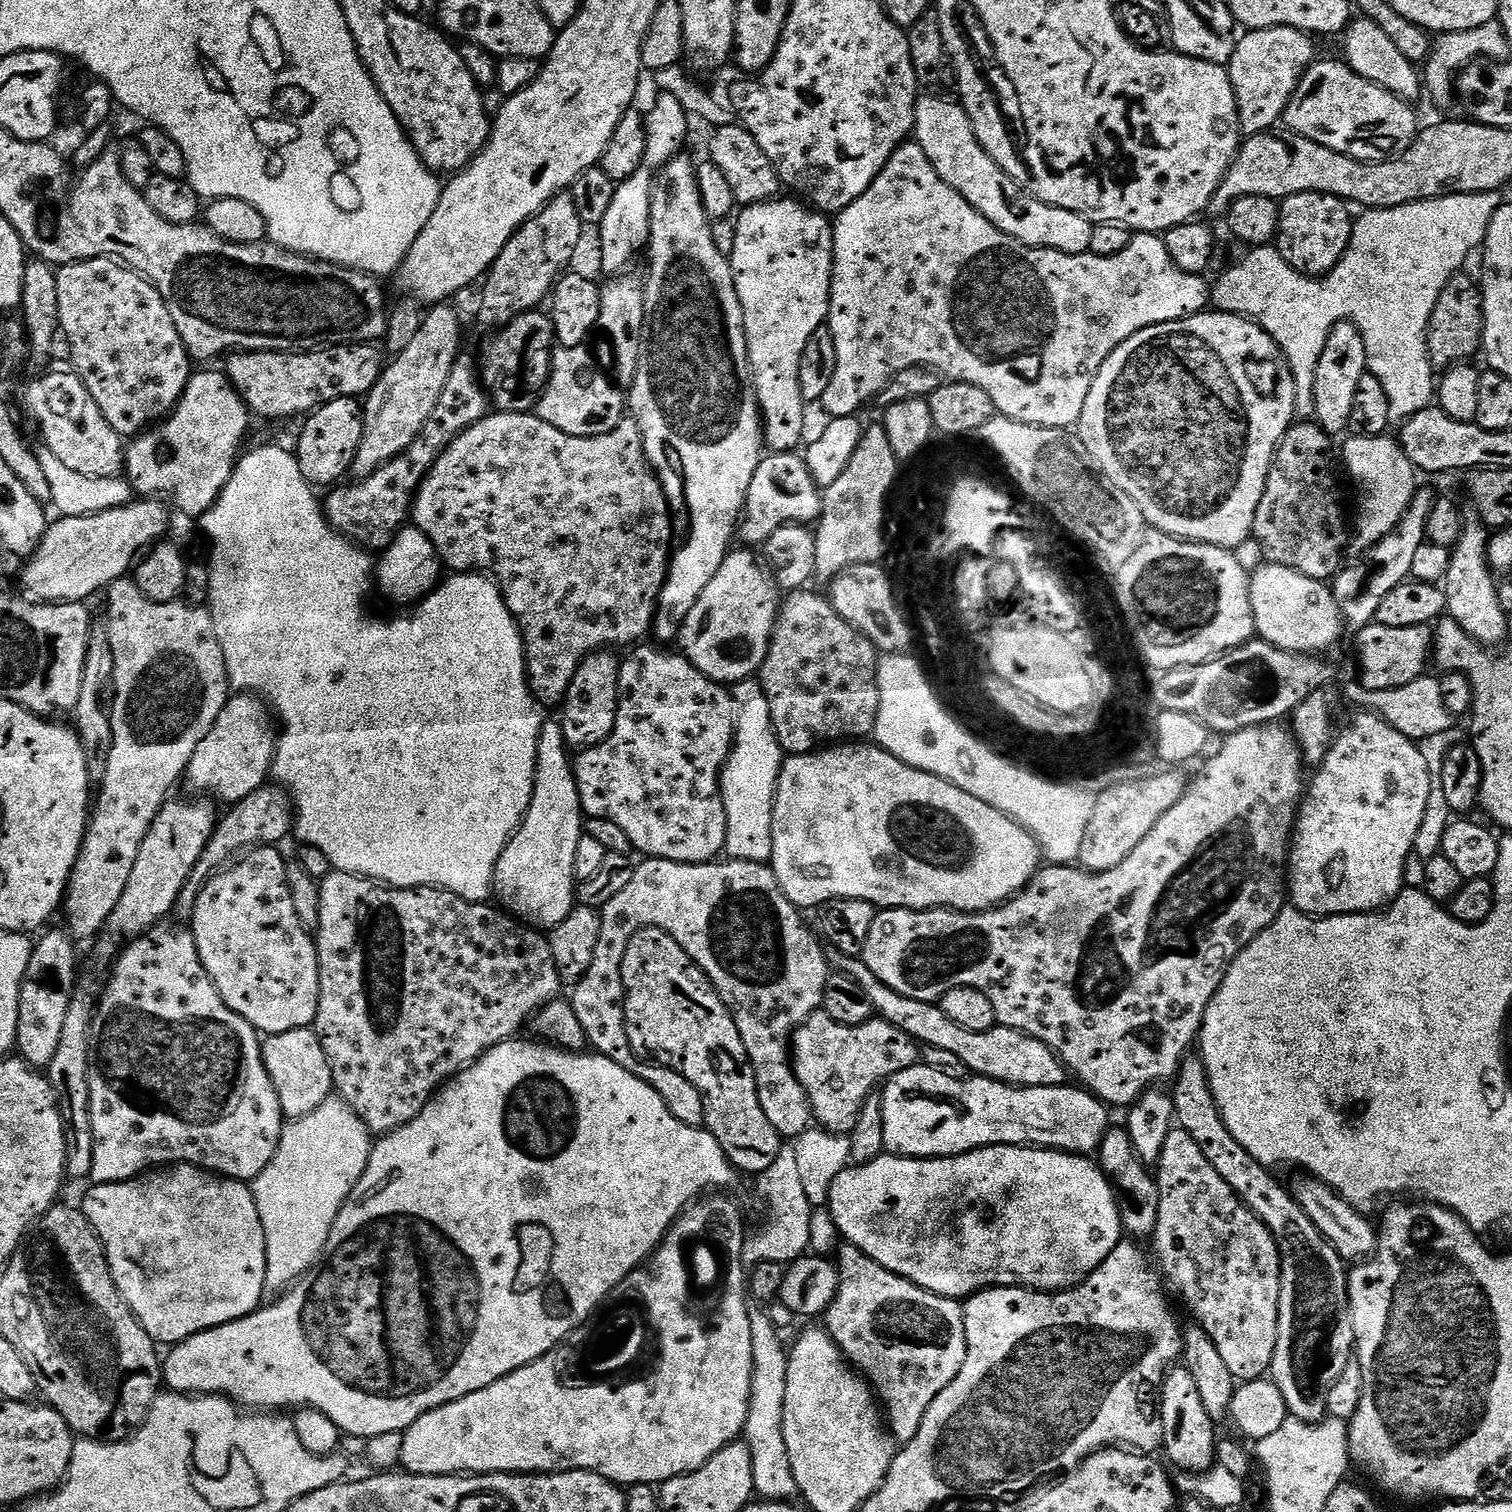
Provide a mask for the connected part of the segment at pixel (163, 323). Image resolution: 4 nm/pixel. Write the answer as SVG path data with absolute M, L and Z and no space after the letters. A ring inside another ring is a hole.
M115 258L75 260L73 264L61 264L59 265L56 277L58 278L58 318L60 319L60 332L63 339L64 336L68 339L68 352L72 355L71 367L80 376L82 382L85 383L86 389L90 390L99 409L102 410L103 417L106 418L107 422L110 422L114 430L117 431L117 434L123 438L135 438L153 422L163 421L182 398L182 394L188 385L188 380L194 371L194 361L189 356L188 350L182 342L180 331L174 322L174 318L170 318L170 310L166 306L164 295L145 276L141 276L135 268L125 266Z

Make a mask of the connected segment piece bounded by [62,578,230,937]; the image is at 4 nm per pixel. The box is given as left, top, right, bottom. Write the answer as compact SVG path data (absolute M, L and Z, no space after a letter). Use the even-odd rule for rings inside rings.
M132 578L113 582L106 589L106 596L108 596L108 617L106 617L106 623L108 625L108 633L110 634L111 646L114 650L114 666L116 667L112 675L114 691L110 696L112 749L106 762L106 774L99 785L99 788L101 787L100 797L97 800L95 797L94 811L91 813L88 822L88 831L84 833L84 841L80 847L76 865L72 867L72 877L68 880L68 891L62 901L62 912L68 915L69 926L67 925L67 927L77 937L79 937L78 935L93 935L92 937L95 937L104 931L104 924L110 918L110 914L114 914L114 906L118 906L118 898L122 898L122 890L126 890L126 882L130 879L131 872L134 871L134 861L138 858L138 850L142 850L142 838L146 838L154 818L162 810L162 806L168 803L170 799L168 791L179 780L181 783L182 777L187 773L190 758L194 758L194 750L198 750L198 742L202 742L202 738L206 738L206 734L210 734L210 726L214 726L214 722L218 722L218 714L222 714L222 706L226 706L230 695L230 681L224 655L222 654L222 646L218 642L218 634L214 630L212 614L207 607L187 602L159 604L150 598L146 598L146 594L142 594L142 590L136 584L135 579Z

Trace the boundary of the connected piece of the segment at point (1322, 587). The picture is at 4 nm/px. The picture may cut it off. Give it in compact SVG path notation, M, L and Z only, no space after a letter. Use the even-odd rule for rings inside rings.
M1261 563L1257 572L1250 576L1250 602L1254 610L1254 622L1259 639L1270 642L1276 648L1287 652L1301 654L1324 654L1346 632L1344 618L1340 614L1340 604L1332 595L1331 587L1323 580L1306 578L1306 574L1298 574L1281 564Z

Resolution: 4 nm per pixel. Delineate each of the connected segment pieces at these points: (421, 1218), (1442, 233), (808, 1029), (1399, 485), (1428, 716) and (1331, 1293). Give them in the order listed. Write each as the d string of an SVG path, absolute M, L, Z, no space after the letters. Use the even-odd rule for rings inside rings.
M513 1038L504 1040L501 1044L494 1044L486 1052L482 1052L480 1057L463 1068L461 1072L456 1073L445 1083L444 1087L432 1097L432 1101L410 1122L406 1122L402 1127L395 1128L392 1132L385 1132L372 1145L372 1153L368 1159L366 1170L362 1178L354 1186L354 1190L346 1198L338 1218L334 1218L334 1226L330 1230L330 1238L326 1238L326 1246L322 1250L320 1259L296 1281L287 1290L279 1293L280 1300L273 1304L265 1303L257 1308L255 1312L250 1313L240 1320L230 1321L219 1328L206 1329L204 1332L194 1334L190 1338L181 1340L180 1343L171 1345L167 1349L166 1355L162 1360L162 1380L171 1391L182 1392L185 1394L207 1394L209 1396L226 1396L229 1400L235 1400L237 1404L248 1410L284 1410L280 1408L292 1408L299 1410L301 1408L316 1408L326 1418L333 1420L339 1426L341 1433L352 1436L364 1436L371 1438L378 1434L390 1434L391 1432L404 1432L411 1426L415 1420L422 1414L430 1410L442 1407L452 1400L462 1398L466 1394L474 1394L494 1382L498 1382L503 1376L509 1376L514 1370L534 1362L539 1356L544 1356L551 1348L557 1347L591 1312L595 1313L600 1305L617 1291L616 1288L640 1263L643 1265L660 1247L661 1240L668 1233L669 1228L676 1223L678 1217L685 1211L684 1208L692 1199L695 1201L701 1194L709 1190L728 1190L732 1184L732 1179L738 1176L737 1169L732 1167L732 1163L726 1158L722 1146L704 1128L695 1128L686 1126L686 1122L678 1122L674 1114L662 1102L662 1098L642 1078L630 1074L630 1070L622 1070L618 1062L610 1062L610 1058L599 1054L584 1056L583 1051L565 1052L563 1048L549 1046L544 1042L535 1042L531 1044L528 1040Z
M1475 192L1469 196L1439 196L1397 208L1365 211L1364 217L1353 223L1352 237L1344 257L1332 272L1319 278L1304 276L1294 270L1294 266L1290 266L1275 247L1253 247L1245 260L1238 261L1232 269L1229 267L1223 273L1225 276L1211 285L1211 303L1221 312L1247 316L1267 330L1270 338L1274 338L1294 374L1295 419L1300 422L1311 421L1316 414L1314 374L1318 370L1318 358L1322 358L1322 346L1326 346L1326 338L1330 338L1330 330L1339 320L1355 322L1366 342L1368 372L1382 382L1386 398L1390 398L1392 403L1390 414L1393 421L1403 422L1418 414L1418 410L1429 407L1434 400L1434 369L1428 357L1428 323L1430 314L1434 314L1438 294L1442 294L1446 282L1463 269L1460 267L1467 262L1468 255L1483 245L1490 222L1501 203L1500 192Z
M817 1010L811 1012L790 1037L792 1069L798 1082L802 1082L802 1090L806 1090L813 1121L830 1133L851 1134L866 1098L877 1089L876 1084L883 1085L896 1072L914 1066L921 1056L918 1041L879 1018L858 1026L846 1026Z
M1353 435L1344 444L1342 464L1348 467L1356 488L1360 491L1360 513L1354 516L1354 548L1363 554L1373 548L1386 534L1396 528L1396 523L1412 504L1412 496L1418 487L1418 469L1406 458L1402 446L1392 437Z
M1425 674L1414 682L1398 686L1394 690L1366 690L1356 682L1353 683L1352 700L1356 704L1361 704L1359 706L1361 709L1381 716L1390 727L1401 732L1406 739L1418 742L1420 753L1430 772L1432 796L1427 799L1425 817L1422 818L1422 824L1418 828L1413 853L1422 862L1439 855L1442 835L1445 834L1446 826L1452 819L1445 795L1442 794L1442 765L1449 750L1454 745L1463 743L1466 738L1465 731L1463 734L1460 729L1452 728L1454 718L1442 698L1439 679L1435 675L1432 677L1432 674Z
M1190 1054L1185 1057L1183 1063L1174 1077L1172 1086L1171 1098L1175 1106L1175 1121L1179 1127L1182 1127L1190 1134L1194 1142L1198 1143L1199 1149L1202 1150L1203 1157L1206 1158L1214 1170L1218 1171L1220 1177L1225 1178L1226 1184L1234 1189L1235 1194L1254 1215L1259 1217L1261 1222L1270 1230L1270 1234L1274 1234L1276 1245L1280 1251L1280 1293L1278 1294L1278 1338L1274 1346L1274 1358L1272 1359L1272 1367L1270 1369L1270 1379L1273 1384L1278 1386L1278 1390L1282 1390L1282 1398L1286 1398L1288 1403L1288 1411L1295 1419L1315 1422L1325 1419L1326 1416L1326 1394L1330 1394L1330 1386L1334 1386L1334 1382L1338 1380L1342 1370L1346 1370L1346 1366L1354 1359L1354 1349L1356 1346L1356 1339L1354 1338L1354 1326L1350 1318L1350 1310L1348 1309L1348 1272L1346 1271L1345 1261L1341 1260L1340 1255L1334 1250L1334 1246L1330 1246L1330 1242L1318 1230L1318 1226L1314 1226L1314 1222L1306 1214L1304 1210L1298 1206L1296 1199L1291 1194L1291 1191L1284 1185L1284 1187L1269 1173L1271 1172L1265 1165L1260 1164L1255 1158L1249 1154L1249 1151L1242 1146L1225 1125L1221 1118L1220 1111L1217 1108L1216 1100L1213 1098L1213 1092L1209 1088L1208 1072L1205 1069L1203 1059L1196 1054Z

